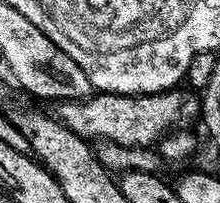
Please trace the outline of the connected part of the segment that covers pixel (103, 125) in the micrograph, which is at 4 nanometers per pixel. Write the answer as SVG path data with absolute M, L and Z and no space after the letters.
M187 88L162 90L159 94L95 92L82 100L60 101L58 106L59 121L85 139L116 142L118 146L142 146L144 148L158 143L168 132L186 123L183 122L186 118L191 118L194 114L196 117L201 110L200 99Z

